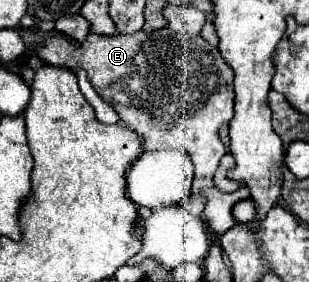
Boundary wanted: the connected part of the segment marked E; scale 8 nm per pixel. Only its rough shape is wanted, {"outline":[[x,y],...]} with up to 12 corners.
{"outline":[[165,26],[37,56],[83,68],[143,152],[183,150],[203,220],[223,236],[247,188],[213,174],[233,70],[203,36]]}

